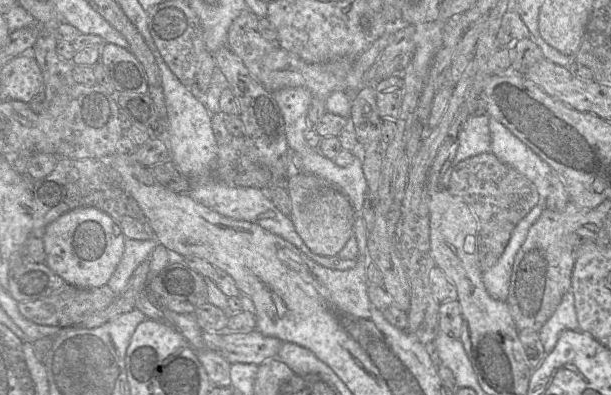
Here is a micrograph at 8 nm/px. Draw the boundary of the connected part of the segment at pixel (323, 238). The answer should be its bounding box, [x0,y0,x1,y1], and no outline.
[286,173,357,256]

